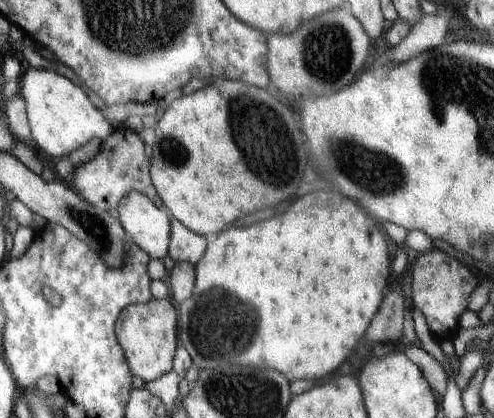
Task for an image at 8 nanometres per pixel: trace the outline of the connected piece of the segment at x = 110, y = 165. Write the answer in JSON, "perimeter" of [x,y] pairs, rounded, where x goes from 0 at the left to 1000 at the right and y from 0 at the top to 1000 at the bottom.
{"perimeter":[[[255,304],[235,309],[229,325],[209,340],[202,366],[186,385],[152,402],[146,414],[148,450],[182,488],[221,507],[237,502],[257,464],[281,457],[298,464],[318,493],[350,517],[348,502],[334,488],[320,447],[314,445],[308,423],[310,388],[302,388],[302,373],[294,368],[294,359],[298,359],[298,344],[285,330],[285,321]]]}

